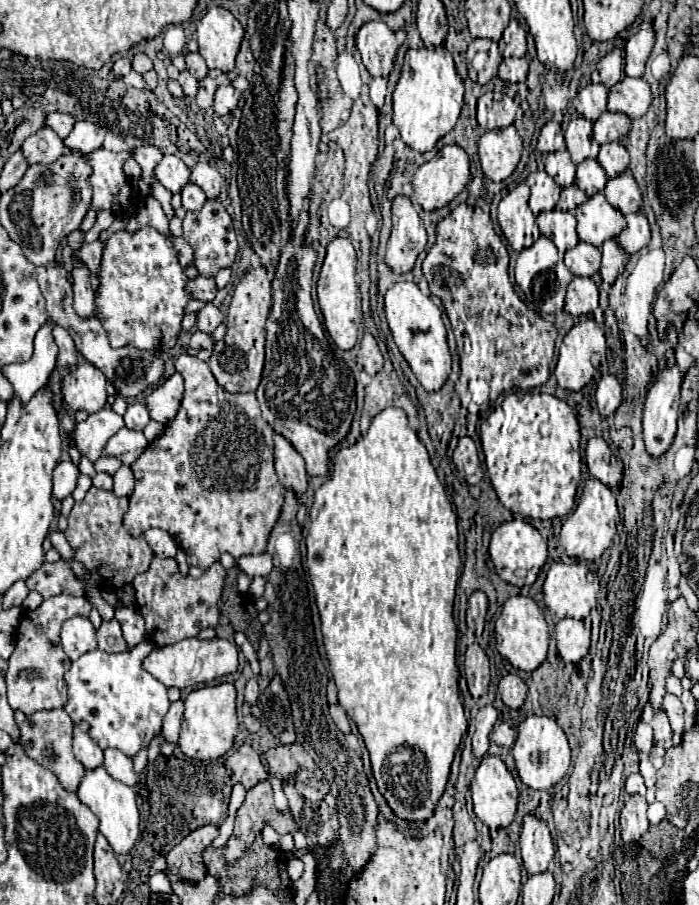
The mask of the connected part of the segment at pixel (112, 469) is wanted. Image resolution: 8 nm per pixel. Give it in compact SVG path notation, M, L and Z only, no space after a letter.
M102 455L96 463L94 463L94 467L96 467L96 471L104 471L104 473L110 473L110 475L114 475L118 469L120 469L120 461L118 461L118 457L112 457L112 455Z

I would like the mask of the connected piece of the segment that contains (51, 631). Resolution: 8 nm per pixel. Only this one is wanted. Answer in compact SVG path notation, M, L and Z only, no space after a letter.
M54 595L42 601L40 607L24 611L24 617L16 631L16 649L10 657L10 667L6 671L8 683L8 703L12 709L22 709L26 715L42 709L60 709L68 701L68 689L64 673L70 669L72 661L66 657L60 643L62 623L74 615L88 617L92 605L82 597Z

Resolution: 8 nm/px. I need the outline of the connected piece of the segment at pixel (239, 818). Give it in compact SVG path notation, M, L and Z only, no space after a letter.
M262 781L254 785L248 793L240 809L236 811L234 833L224 845L224 861L226 865L234 865L254 843L256 835L264 829L264 825L272 825L280 835L292 833L294 819L280 815L272 805L272 787L270 781Z

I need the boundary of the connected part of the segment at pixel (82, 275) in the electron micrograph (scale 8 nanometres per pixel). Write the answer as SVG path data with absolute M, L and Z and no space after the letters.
M74 269L74 311L78 317L88 319L94 315L94 291L90 287L90 269Z

